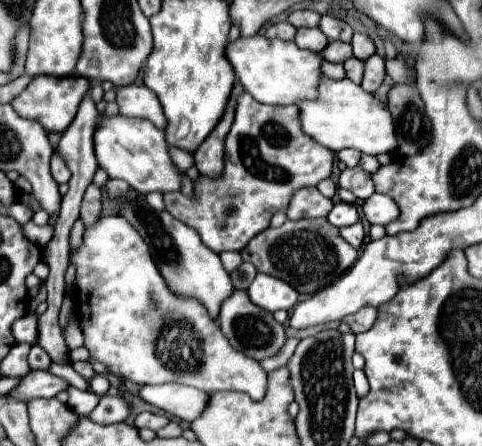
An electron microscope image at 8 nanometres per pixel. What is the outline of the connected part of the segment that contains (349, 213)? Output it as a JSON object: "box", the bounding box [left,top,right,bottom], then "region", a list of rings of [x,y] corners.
{"box":[327,203,359,229],"region":[[[337,203],[337,205],[331,209],[331,213],[327,215],[327,219],[329,219],[331,225],[335,225],[335,227],[341,229],[341,227],[349,227],[349,225],[357,223],[357,221],[359,221],[359,213],[357,213],[355,205]]]}

